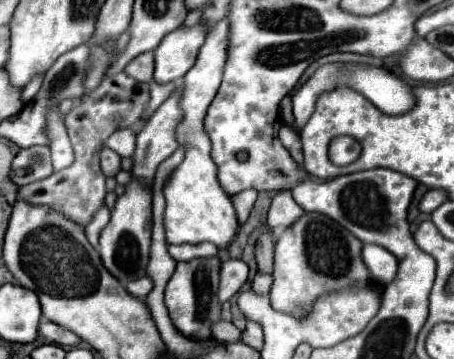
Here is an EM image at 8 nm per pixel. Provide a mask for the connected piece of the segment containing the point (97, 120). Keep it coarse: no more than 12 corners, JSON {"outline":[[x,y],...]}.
{"outline":[[104,79],[66,115],[74,163],[18,187],[86,227],[104,205],[100,151],[140,121],[148,83]]}

